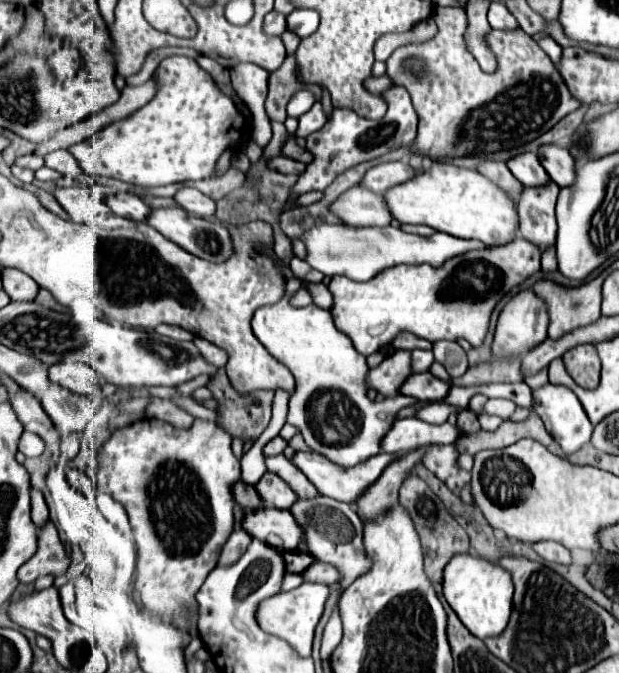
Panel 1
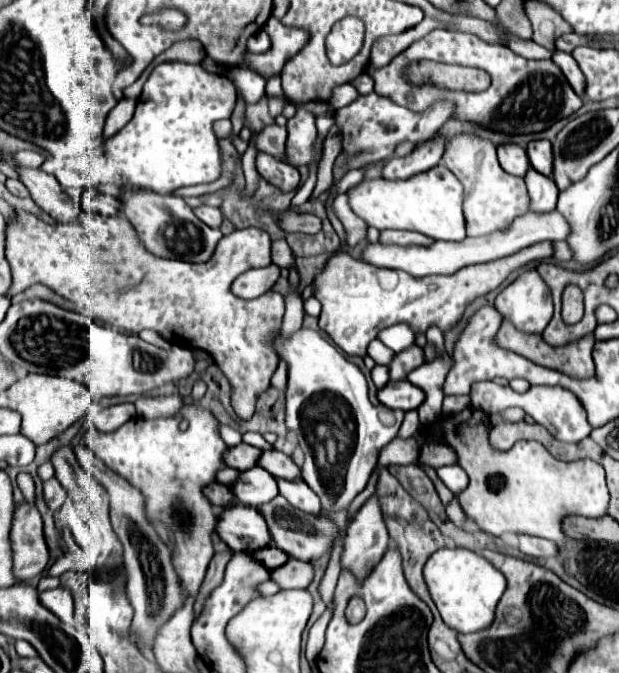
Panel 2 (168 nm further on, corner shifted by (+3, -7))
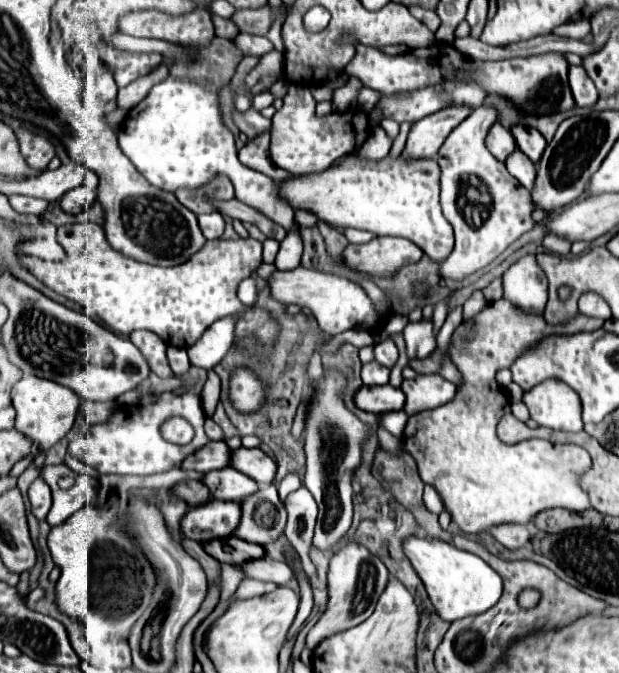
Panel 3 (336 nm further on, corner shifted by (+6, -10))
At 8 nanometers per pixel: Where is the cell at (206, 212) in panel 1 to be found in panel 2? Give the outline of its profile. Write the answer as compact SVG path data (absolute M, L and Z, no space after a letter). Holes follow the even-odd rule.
M199 206L199 208L193 208L193 214L205 222L207 226L211 228L219 228L221 222L223 222L223 216L221 216L221 210L219 208L213 208L213 206Z

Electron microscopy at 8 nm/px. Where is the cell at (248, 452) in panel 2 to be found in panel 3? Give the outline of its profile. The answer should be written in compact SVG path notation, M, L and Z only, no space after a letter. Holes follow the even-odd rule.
M208 441L196 455L188 455L184 463L180 463L180 469L184 471L200 471L208 473L212 469L224 469L230 463L230 449L224 441Z

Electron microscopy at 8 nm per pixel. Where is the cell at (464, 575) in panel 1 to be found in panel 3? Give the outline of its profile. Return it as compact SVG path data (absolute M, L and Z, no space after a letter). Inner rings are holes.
M408 537L402 543L402 547L404 555L410 559L414 571L422 579L436 613L444 621L452 623L462 617L478 615L498 603L502 595L502 579L492 567L488 567L486 561L482 561L474 553L456 549L454 545L440 539L420 539L420 537Z

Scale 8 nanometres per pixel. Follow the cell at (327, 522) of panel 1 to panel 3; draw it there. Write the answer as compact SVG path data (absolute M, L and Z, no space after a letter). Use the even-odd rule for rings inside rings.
M276 485L260 487L256 495L244 499L240 507L242 507L242 517L240 517L240 527L236 527L234 531L236 537L250 543L266 545L284 533L286 509L278 499Z

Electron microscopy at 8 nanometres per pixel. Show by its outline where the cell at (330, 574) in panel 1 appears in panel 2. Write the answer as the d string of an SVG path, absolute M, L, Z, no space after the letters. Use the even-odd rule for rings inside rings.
M289 558L283 568L271 570L271 580L275 580L281 588L307 588L313 582L313 576L313 564L295 558Z

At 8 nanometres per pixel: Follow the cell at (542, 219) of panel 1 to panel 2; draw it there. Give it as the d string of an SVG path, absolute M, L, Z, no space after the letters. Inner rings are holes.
M533 168L527 172L525 176L525 184L527 184L527 190L529 190L529 210L531 212L551 212L555 210L555 202L557 202L557 186L551 178L547 176L541 176L539 172L535 172Z

